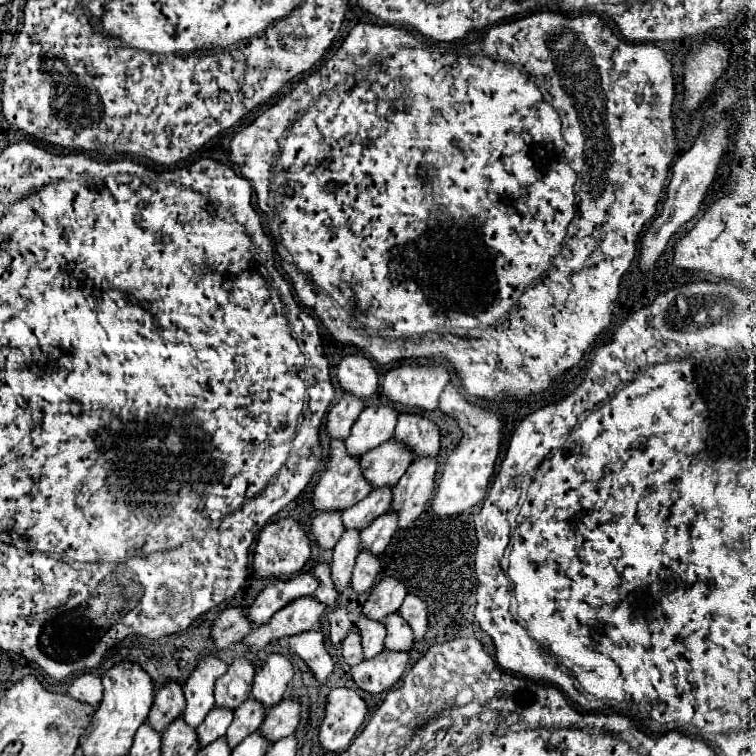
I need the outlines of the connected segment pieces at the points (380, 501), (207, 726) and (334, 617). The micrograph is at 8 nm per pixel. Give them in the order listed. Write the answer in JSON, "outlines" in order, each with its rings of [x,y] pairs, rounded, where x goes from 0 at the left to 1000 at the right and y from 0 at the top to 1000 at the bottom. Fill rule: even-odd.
{"outlines":[[[[499,644],[493,647],[472,671],[462,671],[462,676],[454,679],[456,700],[483,700],[496,684],[507,681],[517,671],[520,644]]],[[[282,935],[276,940],[276,946],[271,948],[271,954],[261,962],[261,970],[263,970],[263,983],[266,985],[274,985],[279,980],[284,980],[287,975],[298,972],[300,970],[300,962],[308,951],[308,940],[303,938],[295,938],[295,935]]],[[[443,806],[435,811],[435,848],[440,853],[451,851],[462,835],[464,835],[464,819],[462,819],[462,808],[459,806]]]]}

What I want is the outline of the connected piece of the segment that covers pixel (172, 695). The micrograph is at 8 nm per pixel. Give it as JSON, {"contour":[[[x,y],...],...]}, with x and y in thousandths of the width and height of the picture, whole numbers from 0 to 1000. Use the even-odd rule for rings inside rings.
{"contour":[[[221,901],[208,911],[200,943],[197,943],[197,956],[208,967],[218,967],[218,962],[234,951],[245,938],[245,922],[239,914],[239,906],[234,901]]]}

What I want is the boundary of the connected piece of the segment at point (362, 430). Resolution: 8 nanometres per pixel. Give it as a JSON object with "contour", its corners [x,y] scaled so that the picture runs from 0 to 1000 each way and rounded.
{"contour":[[[499,533],[485,538],[470,557],[464,575],[456,581],[462,602],[478,604],[488,594],[504,589],[520,578],[520,565],[525,562],[525,544],[512,533]]]}

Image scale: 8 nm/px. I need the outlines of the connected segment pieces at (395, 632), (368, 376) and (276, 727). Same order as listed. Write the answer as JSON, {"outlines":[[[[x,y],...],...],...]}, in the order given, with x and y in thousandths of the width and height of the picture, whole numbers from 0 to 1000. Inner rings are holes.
{"outlines":[[[[522,808],[520,813],[512,813],[507,819],[512,829],[512,843],[509,843],[509,858],[515,861],[541,861],[546,853],[546,835],[536,819],[530,819],[530,811]]],[[[470,467],[451,475],[446,483],[446,499],[456,517],[472,525],[488,525],[499,517],[499,488],[485,470]]],[[[372,925],[372,930],[366,935],[361,935],[361,940],[353,940],[353,948],[345,959],[345,970],[356,978],[356,980],[369,980],[380,972],[385,972],[393,959],[398,954],[398,930],[396,925]]]]}

